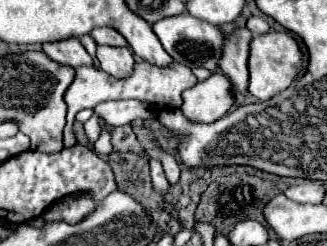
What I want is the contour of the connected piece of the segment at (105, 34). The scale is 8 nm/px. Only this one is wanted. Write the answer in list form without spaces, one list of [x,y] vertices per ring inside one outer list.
[[[97,28],[95,32],[91,32],[93,40],[97,44],[107,44],[107,46],[127,46],[127,40],[115,32],[113,28]]]

